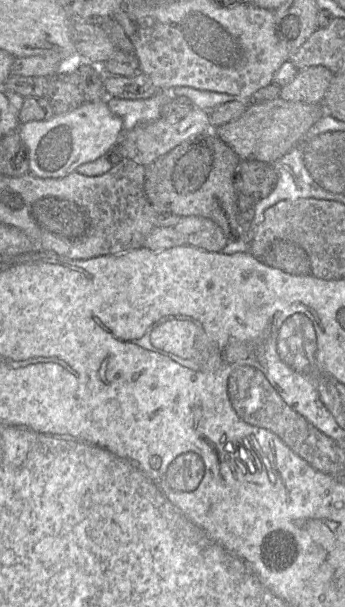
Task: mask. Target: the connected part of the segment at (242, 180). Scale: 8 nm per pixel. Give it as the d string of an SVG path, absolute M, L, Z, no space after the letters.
M257 160L241 161L234 179L238 194L263 199L275 188L278 174L272 163Z

